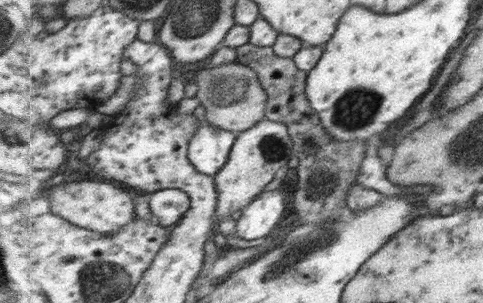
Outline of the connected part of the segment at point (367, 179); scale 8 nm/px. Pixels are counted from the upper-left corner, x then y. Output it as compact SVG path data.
M373 143L368 144L367 159L362 163L357 183L386 195L396 194L398 187L388 179L387 167L381 165L381 160L376 153L377 148Z

